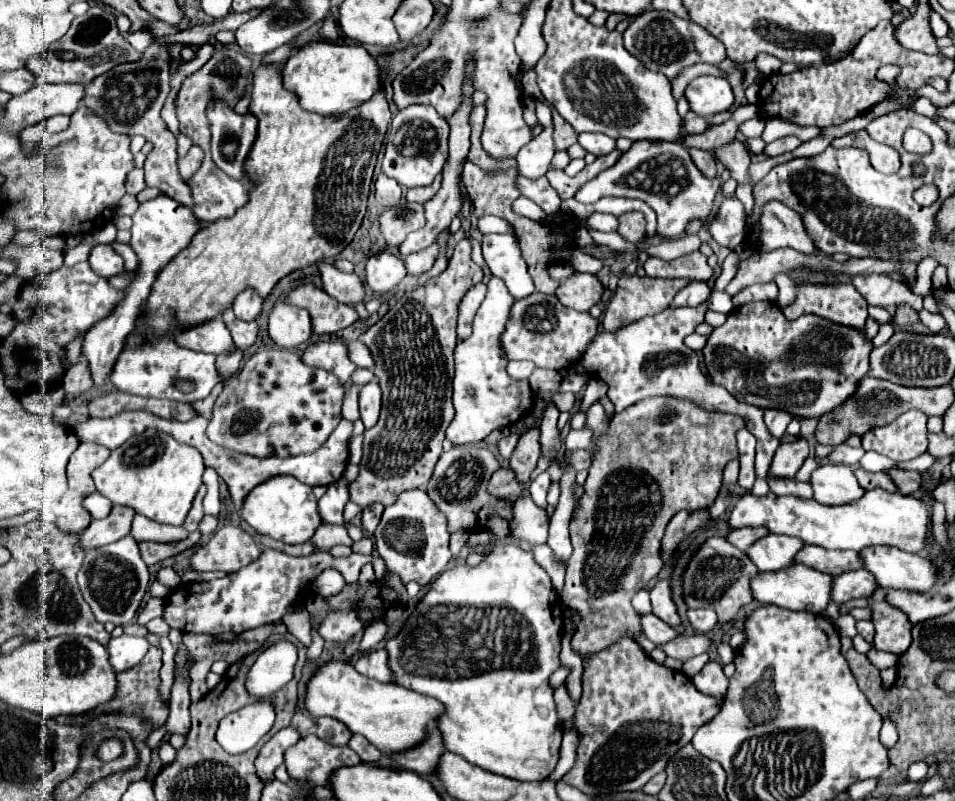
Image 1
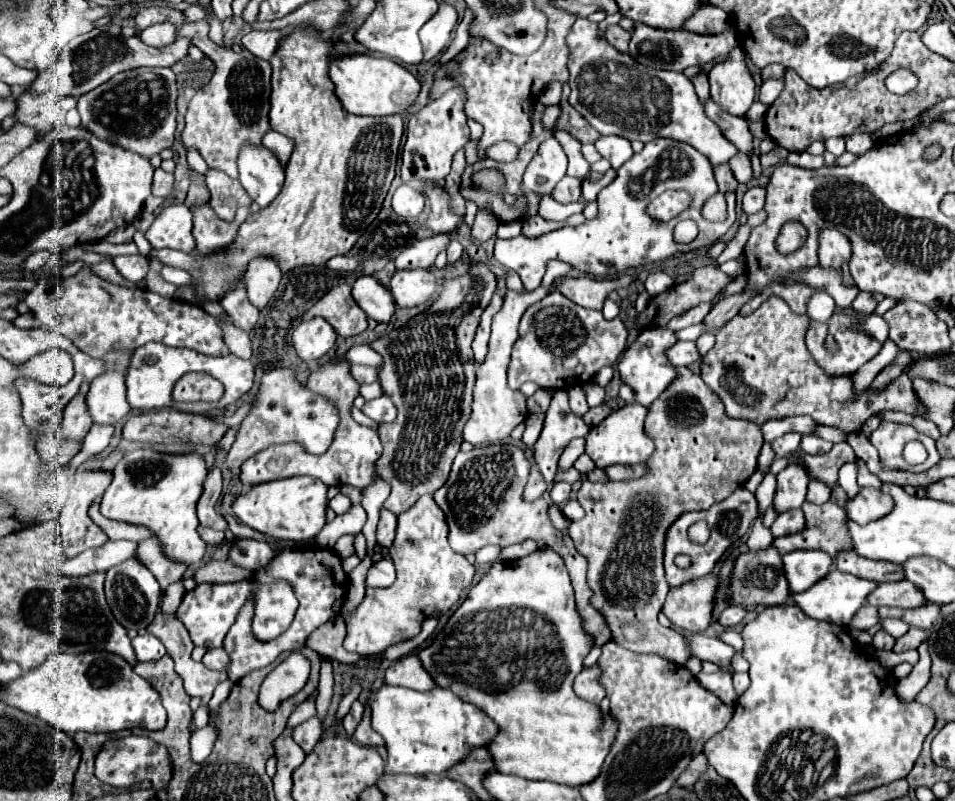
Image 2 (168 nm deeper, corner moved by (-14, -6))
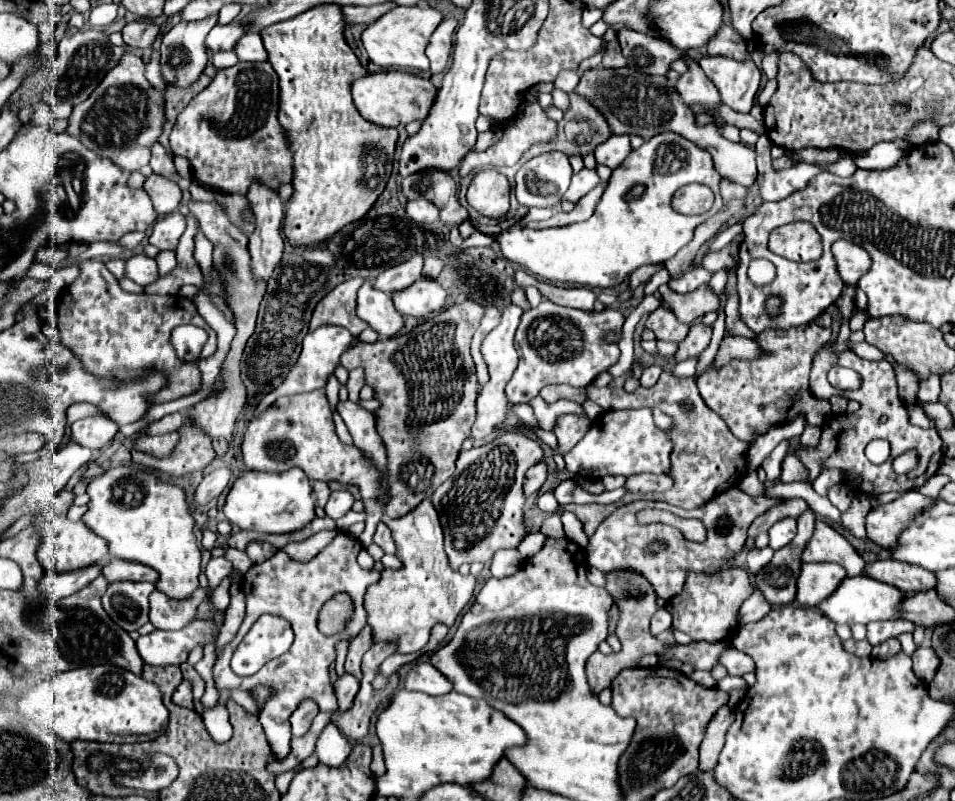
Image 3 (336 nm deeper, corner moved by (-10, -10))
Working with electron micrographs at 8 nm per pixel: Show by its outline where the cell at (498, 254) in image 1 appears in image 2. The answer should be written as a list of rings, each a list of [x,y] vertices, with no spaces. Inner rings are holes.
[[[655,138],[645,144],[645,148],[639,154],[633,154],[619,170],[617,178],[605,186],[597,196],[597,218],[595,222],[585,222],[581,226],[565,226],[553,232],[547,232],[537,238],[527,236],[515,236],[509,240],[497,240],[495,242],[495,258],[515,270],[525,290],[535,290],[541,286],[541,278],[547,270],[549,260],[559,260],[569,263],[573,268],[583,274],[593,276],[611,276],[617,272],[623,272],[627,268],[643,266],[647,262],[659,262],[675,252],[693,252],[705,246],[715,244],[721,240],[721,236],[729,230],[729,226],[735,222],[735,194],[725,192],[727,200],[727,218],[723,222],[709,222],[701,216],[703,204],[719,192],[717,182],[713,178],[713,166],[711,162],[697,152],[693,146],[685,142],[677,142],[671,138]],[[665,190],[689,190],[695,196],[693,208],[685,210],[677,218],[669,222],[661,222],[659,228],[651,228],[651,216],[647,214],[647,204],[651,198],[659,196]],[[681,220],[695,220],[699,226],[699,236],[689,244],[677,244],[673,240],[673,228]]]

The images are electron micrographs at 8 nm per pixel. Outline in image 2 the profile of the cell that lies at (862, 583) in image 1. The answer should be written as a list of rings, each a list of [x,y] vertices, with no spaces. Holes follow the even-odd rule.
[[[901,580],[901,582],[891,582],[891,584],[879,584],[879,588],[871,592],[869,604],[875,608],[895,606],[895,608],[911,610],[911,608],[925,606],[927,600],[917,584],[909,580]]]

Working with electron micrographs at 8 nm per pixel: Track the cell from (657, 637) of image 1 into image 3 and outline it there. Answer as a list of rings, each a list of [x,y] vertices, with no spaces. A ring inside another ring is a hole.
[[[727,648],[727,650],[721,654],[719,664],[729,670],[729,676],[741,676],[741,674],[745,674],[745,672],[755,670],[753,660],[751,660],[747,654],[743,654],[743,652],[735,650],[735,648]]]

